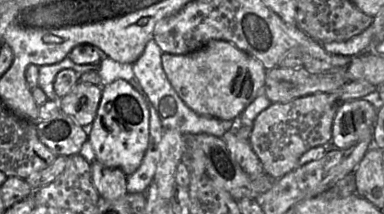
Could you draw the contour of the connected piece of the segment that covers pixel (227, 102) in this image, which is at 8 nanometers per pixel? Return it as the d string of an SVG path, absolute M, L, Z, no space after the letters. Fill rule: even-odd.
M210 40L203 47L188 53L173 55L162 53L163 70L175 92L197 114L221 120L233 120L262 92L267 70L254 57L224 40Z

